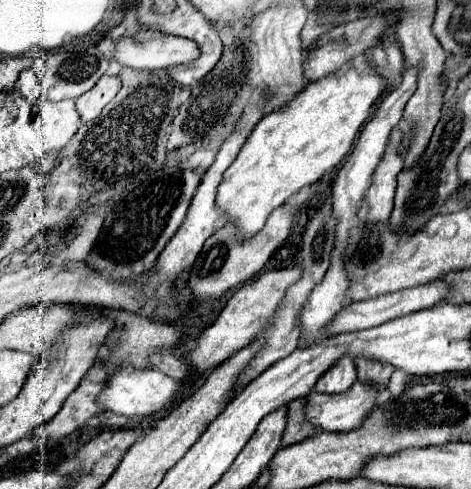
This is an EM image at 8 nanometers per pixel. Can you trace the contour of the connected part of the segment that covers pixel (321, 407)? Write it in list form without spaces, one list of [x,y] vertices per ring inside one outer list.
[[[356,381],[340,395],[310,393],[306,397],[306,421],[322,431],[356,429],[376,405],[378,391]]]

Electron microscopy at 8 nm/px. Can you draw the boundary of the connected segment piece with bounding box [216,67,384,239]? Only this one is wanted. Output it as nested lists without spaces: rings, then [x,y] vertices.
[[[350,67],[340,77],[328,75],[316,83],[308,83],[288,107],[266,115],[254,127],[236,161],[224,171],[216,195],[218,209],[236,225],[240,239],[254,237],[276,207],[298,193],[298,189],[320,181],[326,171],[344,159],[382,93],[384,79],[372,67],[362,77]]]

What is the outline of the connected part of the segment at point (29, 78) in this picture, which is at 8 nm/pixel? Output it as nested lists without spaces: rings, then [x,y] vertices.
[[[26,69],[20,73],[20,79],[16,81],[16,91],[20,91],[28,103],[34,107],[38,103],[38,99],[42,97],[42,87],[40,87],[40,81],[38,81],[38,75],[32,71],[32,69]]]

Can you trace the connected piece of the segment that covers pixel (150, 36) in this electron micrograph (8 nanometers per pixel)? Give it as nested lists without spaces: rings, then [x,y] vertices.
[[[138,31],[134,37],[122,37],[112,59],[136,71],[156,71],[168,65],[184,65],[200,57],[200,49],[192,39],[176,37],[160,31]]]

